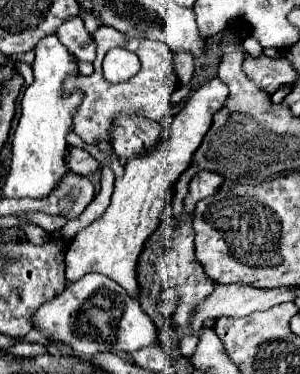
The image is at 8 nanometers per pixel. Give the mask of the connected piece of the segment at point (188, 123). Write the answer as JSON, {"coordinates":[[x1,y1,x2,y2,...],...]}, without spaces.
{"coordinates":[[213,78,209,84,201,86,199,90,193,90,191,98,183,104,181,112,169,122,167,142,161,148,149,150,143,156,129,158,123,178,115,180,111,204,105,214,87,228,83,228,69,244,69,250,65,254,65,278,69,282,81,280,89,272,99,272,119,282,133,298,139,298,137,260,143,252,145,240,157,228,159,216,165,208,167,198,171,198,173,194,177,178,189,168,191,156,207,134,213,114,225,104,227,96,229,90,219,78]]}

